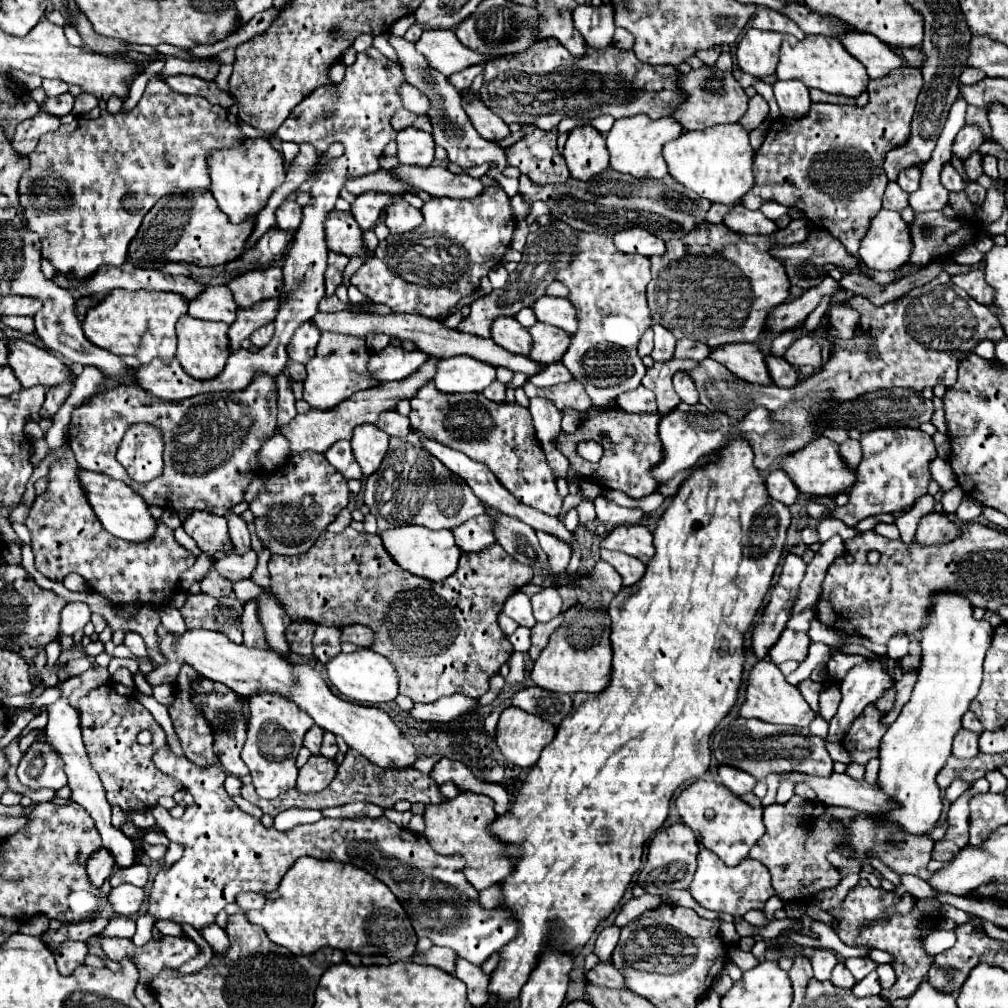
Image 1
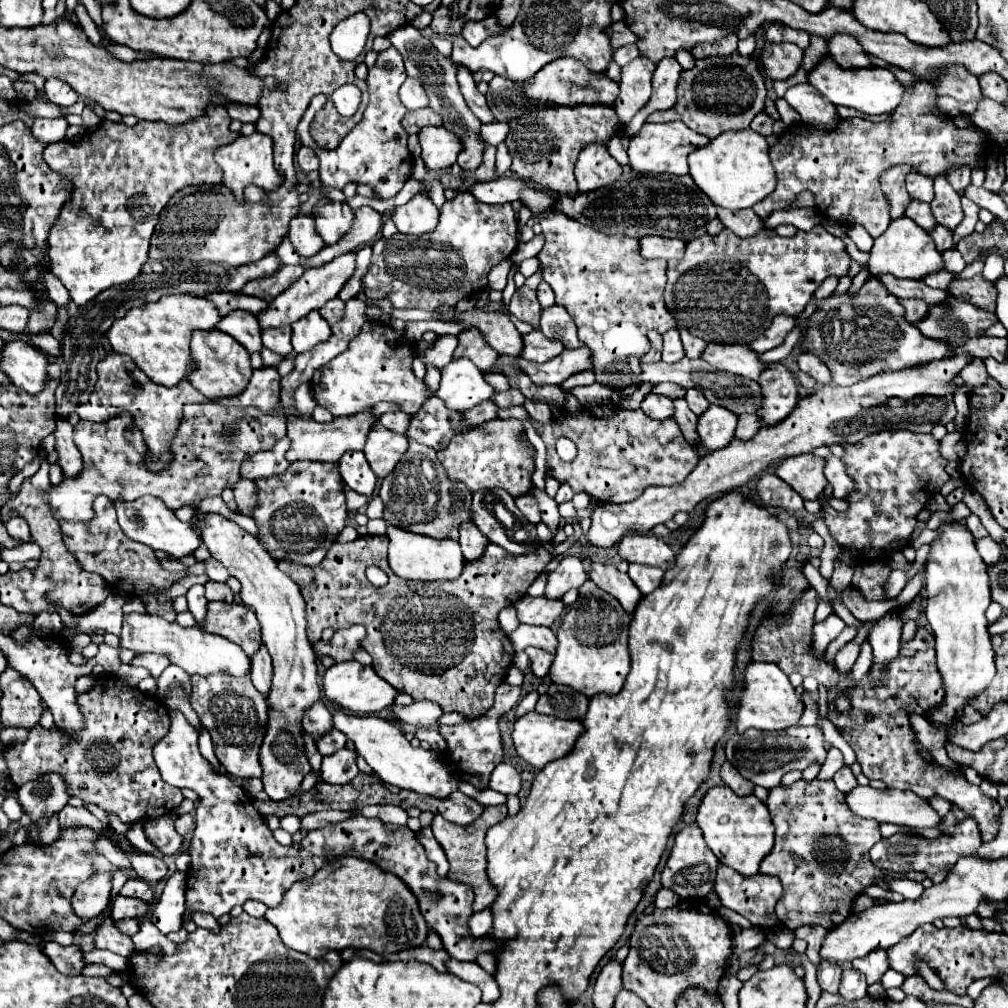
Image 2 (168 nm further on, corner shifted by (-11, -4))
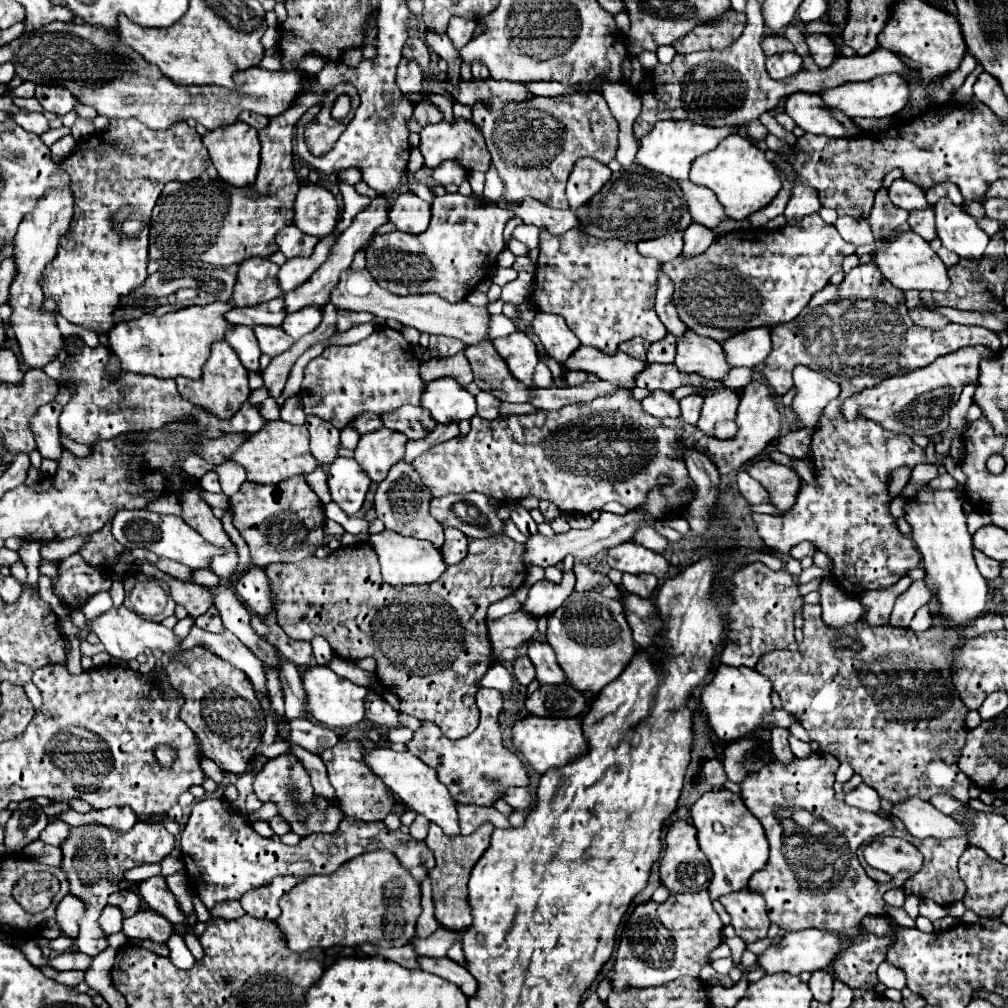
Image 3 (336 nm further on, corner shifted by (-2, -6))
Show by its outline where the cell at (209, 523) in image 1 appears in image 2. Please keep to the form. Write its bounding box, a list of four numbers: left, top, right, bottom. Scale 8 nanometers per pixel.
[201,513,319,799]

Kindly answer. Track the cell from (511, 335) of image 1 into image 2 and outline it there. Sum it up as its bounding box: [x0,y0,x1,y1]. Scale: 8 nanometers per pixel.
[441,309,523,357]

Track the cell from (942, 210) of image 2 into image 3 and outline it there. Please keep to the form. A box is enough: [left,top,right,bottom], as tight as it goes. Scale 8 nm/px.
[934,199,990,261]

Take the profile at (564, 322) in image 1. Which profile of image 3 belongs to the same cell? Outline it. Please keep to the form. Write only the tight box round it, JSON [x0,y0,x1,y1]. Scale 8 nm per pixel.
[532,313,580,363]

